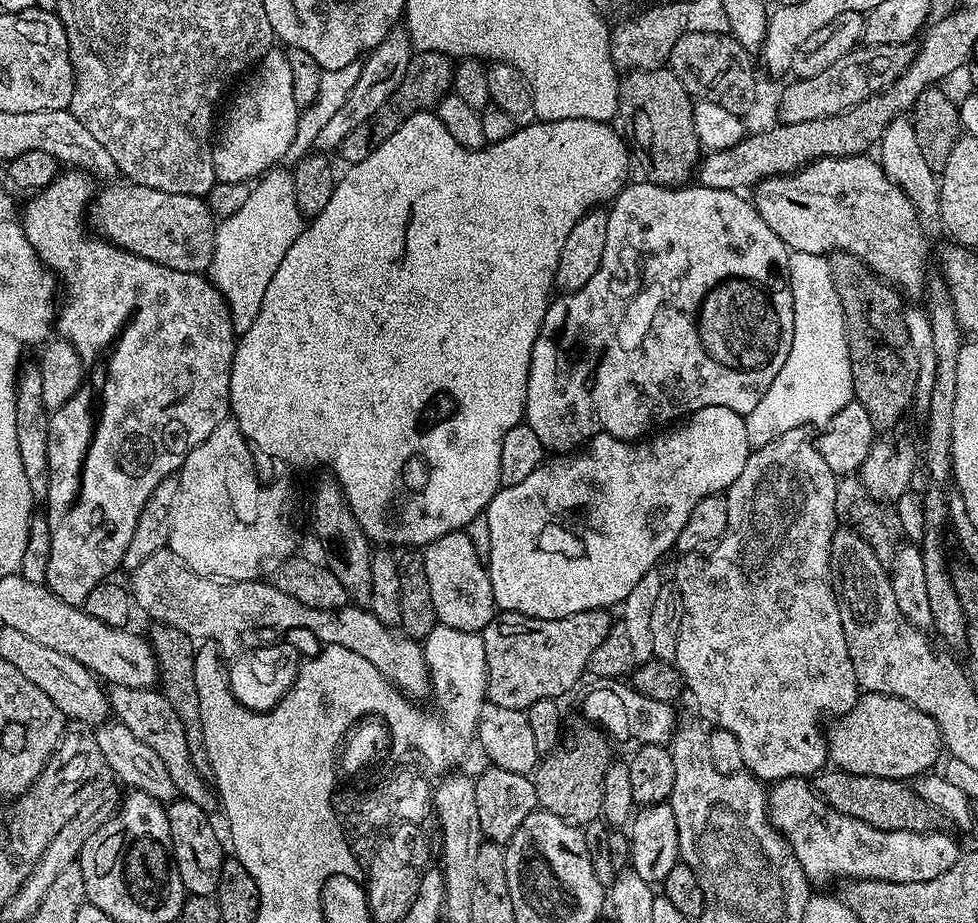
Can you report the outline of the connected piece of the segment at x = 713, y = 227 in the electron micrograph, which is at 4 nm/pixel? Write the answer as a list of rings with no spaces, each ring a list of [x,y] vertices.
[[[639,183],[625,186],[607,209],[606,250],[602,250],[602,266],[598,266],[594,278],[590,278],[586,286],[577,292],[557,295],[549,303],[546,318],[534,342],[524,415],[530,430],[538,434],[542,446],[552,454],[567,454],[579,449],[594,436],[613,436],[636,442],[653,430],[687,418],[706,406],[726,406],[726,410],[734,410],[739,416],[746,417],[758,402],[762,402],[762,394],[770,390],[770,382],[774,382],[774,374],[782,370],[782,362],[786,362],[786,354],[790,354],[790,342],[794,342],[794,302],[788,281],[790,249],[780,241],[778,234],[774,234],[774,230],[770,230],[770,226],[766,226],[766,222],[762,222],[755,203],[751,199],[743,200],[739,191],[699,186],[664,188],[661,184]]]

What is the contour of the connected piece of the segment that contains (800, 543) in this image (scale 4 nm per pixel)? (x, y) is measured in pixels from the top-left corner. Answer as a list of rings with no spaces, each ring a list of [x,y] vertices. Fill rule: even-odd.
[[[808,428],[786,430],[766,446],[749,451],[742,474],[728,487],[728,528],[724,535],[707,551],[690,552],[679,557],[674,583],[681,592],[682,622],[678,634],[677,658],[674,661],[683,687],[692,691],[700,712],[709,720],[709,725],[725,728],[738,738],[742,750],[744,767],[761,782],[785,780],[790,776],[811,777],[819,773],[829,763],[828,737],[820,732],[824,716],[839,718],[844,716],[858,699],[858,685],[854,666],[850,662],[850,650],[846,650],[846,634],[842,630],[842,618],[838,614],[836,591],[832,589],[832,567],[830,566],[830,546],[838,527],[836,510],[836,481],[838,479],[826,466],[826,458],[816,449],[816,442]]]

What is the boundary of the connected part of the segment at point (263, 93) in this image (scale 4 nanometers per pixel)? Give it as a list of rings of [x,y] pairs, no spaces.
[[[283,51],[267,52],[247,73],[244,85],[228,104],[224,125],[219,125],[218,135],[212,145],[212,165],[217,181],[255,181],[269,171],[279,160],[288,155],[298,130],[298,118],[302,111],[294,102],[294,74],[290,74],[290,62]]]

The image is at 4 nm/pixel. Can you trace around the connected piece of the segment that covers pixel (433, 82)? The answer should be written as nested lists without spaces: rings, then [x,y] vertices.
[[[416,52],[406,70],[406,78],[402,78],[402,86],[398,86],[398,90],[394,90],[394,94],[386,98],[382,110],[362,122],[362,126],[358,126],[356,130],[350,130],[350,134],[346,134],[346,138],[340,143],[338,155],[345,160],[343,163],[351,166],[370,158],[370,154],[378,150],[378,146],[382,146],[382,142],[386,142],[386,138],[390,138],[390,134],[394,134],[398,126],[406,122],[406,118],[435,109],[436,103],[453,91],[453,71],[453,57],[444,56],[441,52]]]

